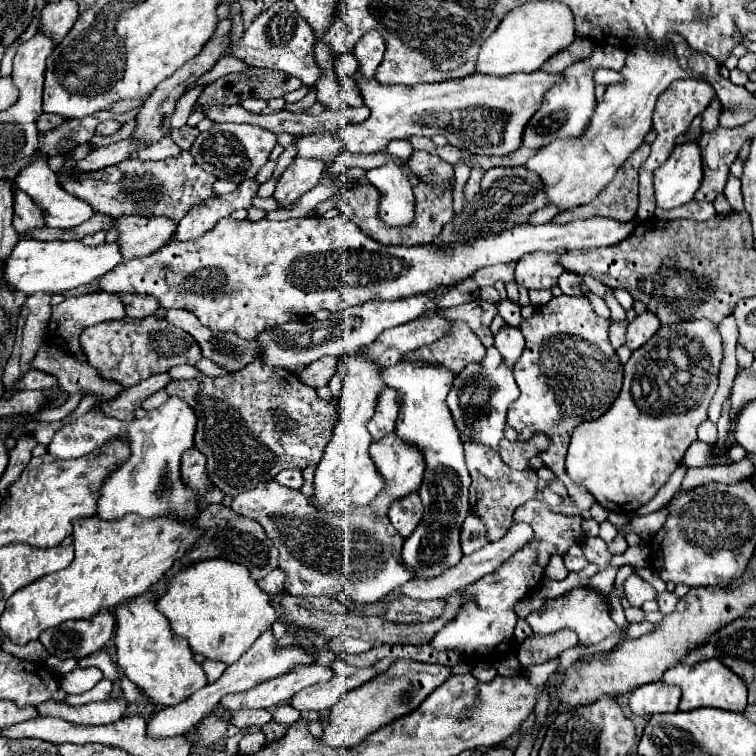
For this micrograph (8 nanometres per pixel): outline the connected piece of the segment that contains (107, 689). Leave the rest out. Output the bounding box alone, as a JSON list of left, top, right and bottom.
[63,678,111,704]

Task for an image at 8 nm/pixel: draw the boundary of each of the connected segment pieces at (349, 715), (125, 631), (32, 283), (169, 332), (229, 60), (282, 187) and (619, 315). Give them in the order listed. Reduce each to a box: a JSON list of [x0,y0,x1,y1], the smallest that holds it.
[[315,660,449,750],[115,592,207,706],[1,240,121,294],[81,316,201,388],[187,56,249,90],[273,156,325,208],[605,296,625,322]]

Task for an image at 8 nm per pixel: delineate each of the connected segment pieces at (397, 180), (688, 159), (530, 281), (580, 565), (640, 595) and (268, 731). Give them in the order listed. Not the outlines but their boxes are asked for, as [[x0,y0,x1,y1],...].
[[367,160,415,226],[655,142,703,208],[515,254,565,290],[563,554,589,572],[624,573,657,608],[261,722,289,744]]

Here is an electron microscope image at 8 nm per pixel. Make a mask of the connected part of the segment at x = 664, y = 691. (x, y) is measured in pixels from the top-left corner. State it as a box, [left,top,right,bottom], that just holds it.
[629,682,679,716]

